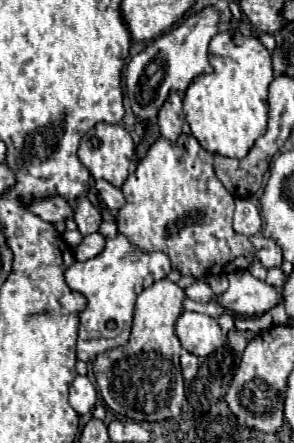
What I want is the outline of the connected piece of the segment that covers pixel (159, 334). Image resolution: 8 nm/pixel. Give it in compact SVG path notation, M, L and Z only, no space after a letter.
M160 279L144 289L136 299L132 335L128 345L116 347L96 357L94 377L96 385L106 401L106 405L128 419L142 421L162 421L178 417L184 401L184 379L180 371L182 345L176 337L174 325L184 311L182 303L186 299L184 289L180 289L170 279Z

